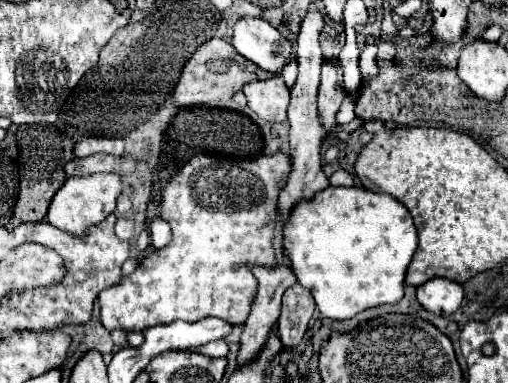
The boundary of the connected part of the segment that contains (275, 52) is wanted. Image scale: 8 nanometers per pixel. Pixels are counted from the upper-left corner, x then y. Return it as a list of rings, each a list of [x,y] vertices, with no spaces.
[[[242,17],[234,23],[234,49],[246,59],[254,61],[268,73],[280,73],[288,55],[290,43],[262,17]]]

